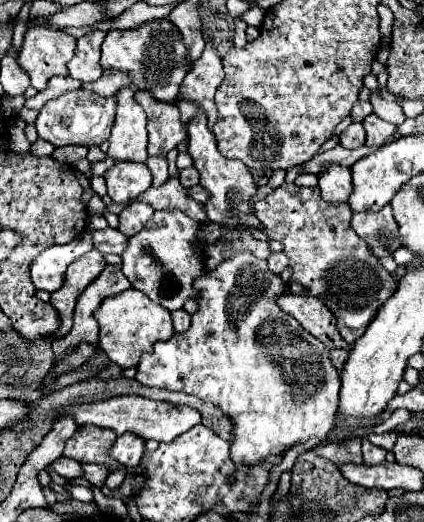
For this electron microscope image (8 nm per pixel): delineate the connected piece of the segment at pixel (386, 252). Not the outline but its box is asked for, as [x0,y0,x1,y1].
[350,205,400,257]

